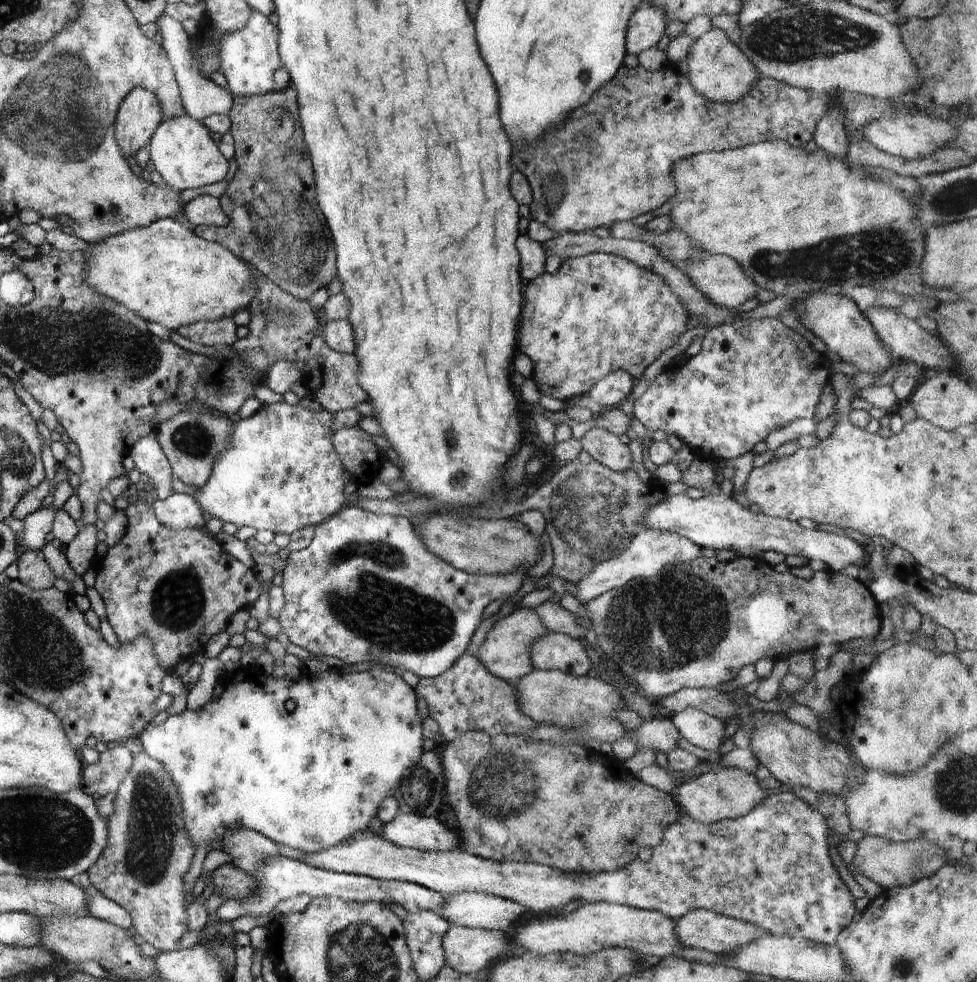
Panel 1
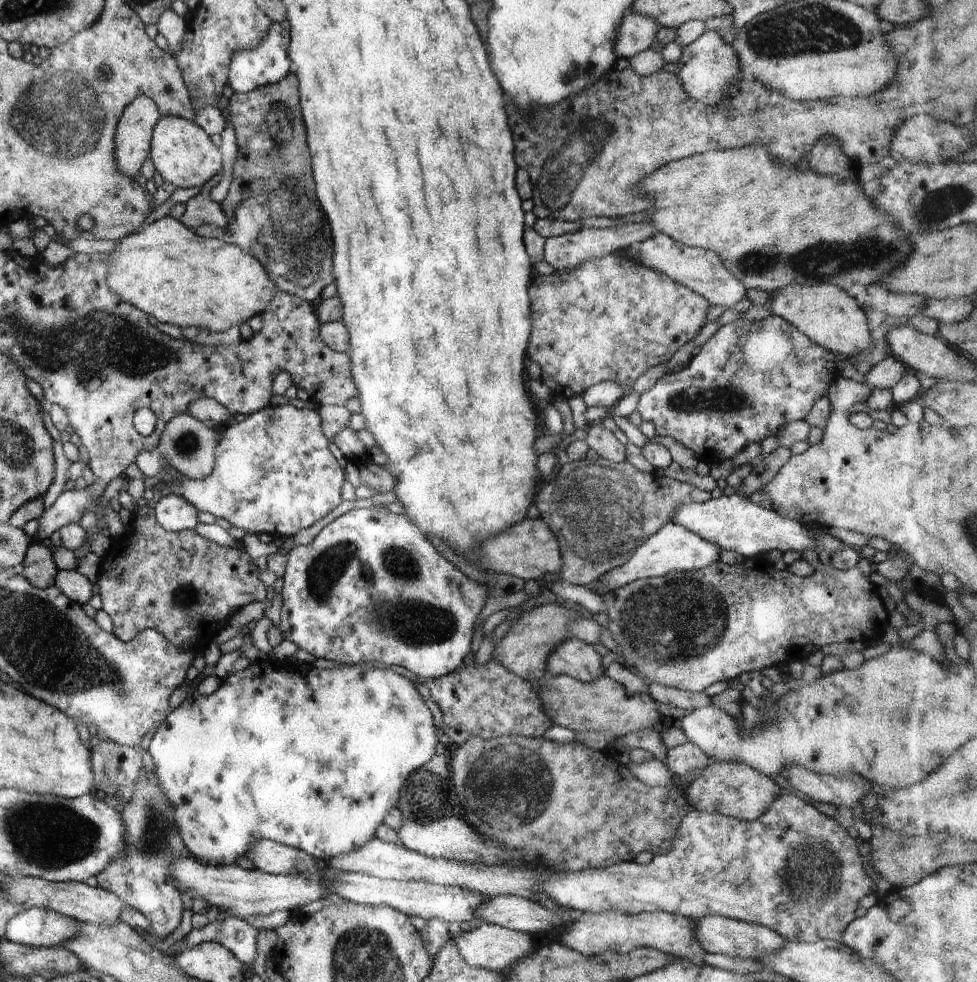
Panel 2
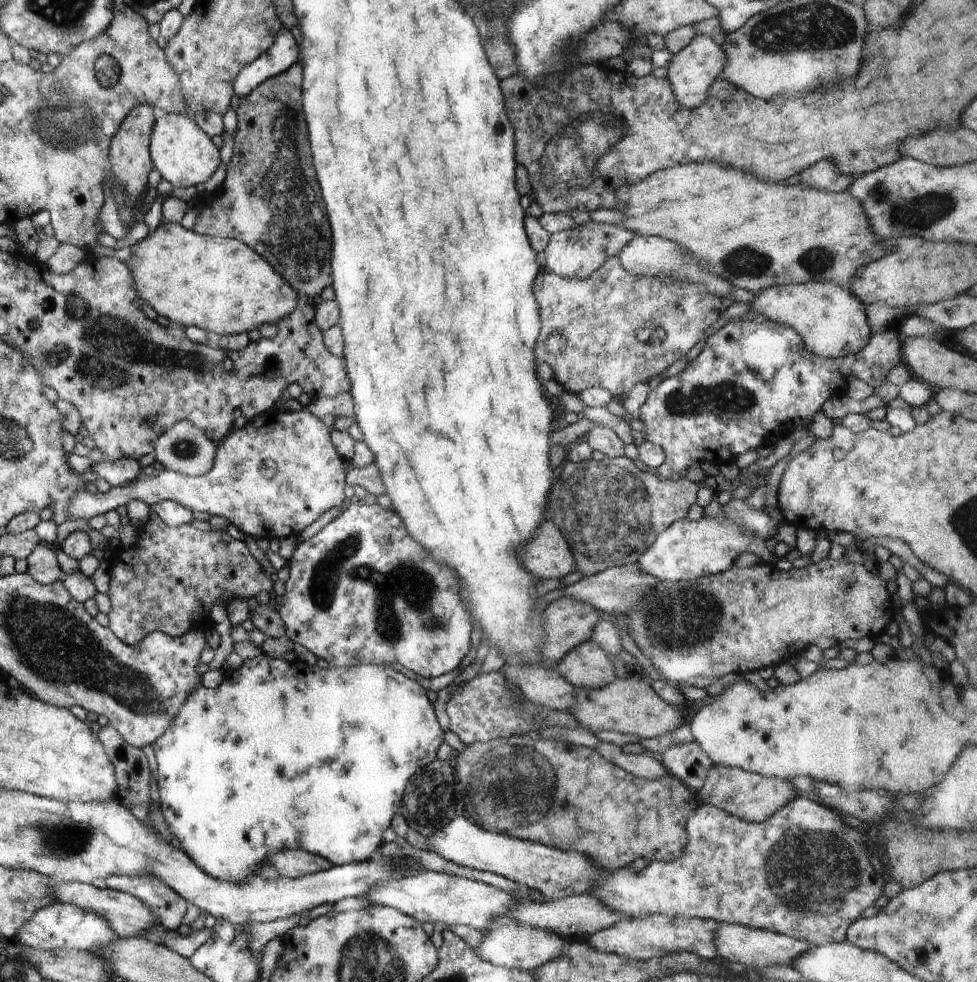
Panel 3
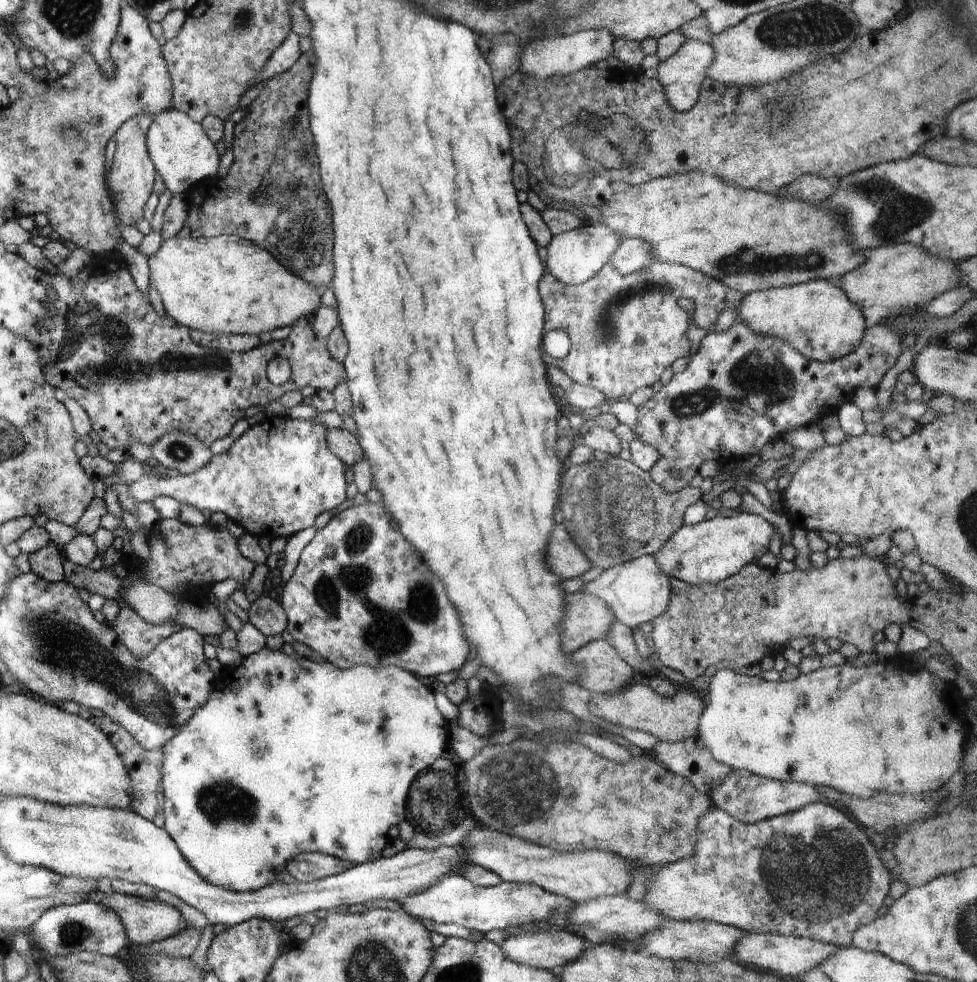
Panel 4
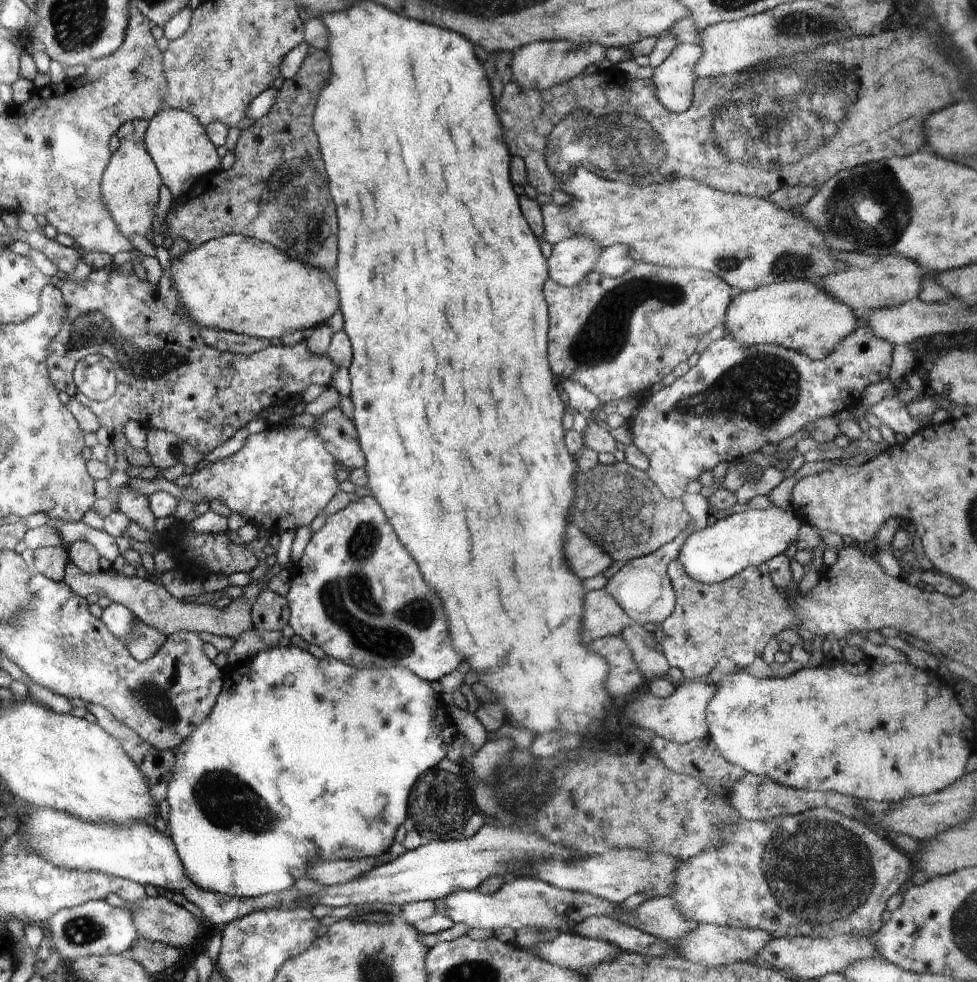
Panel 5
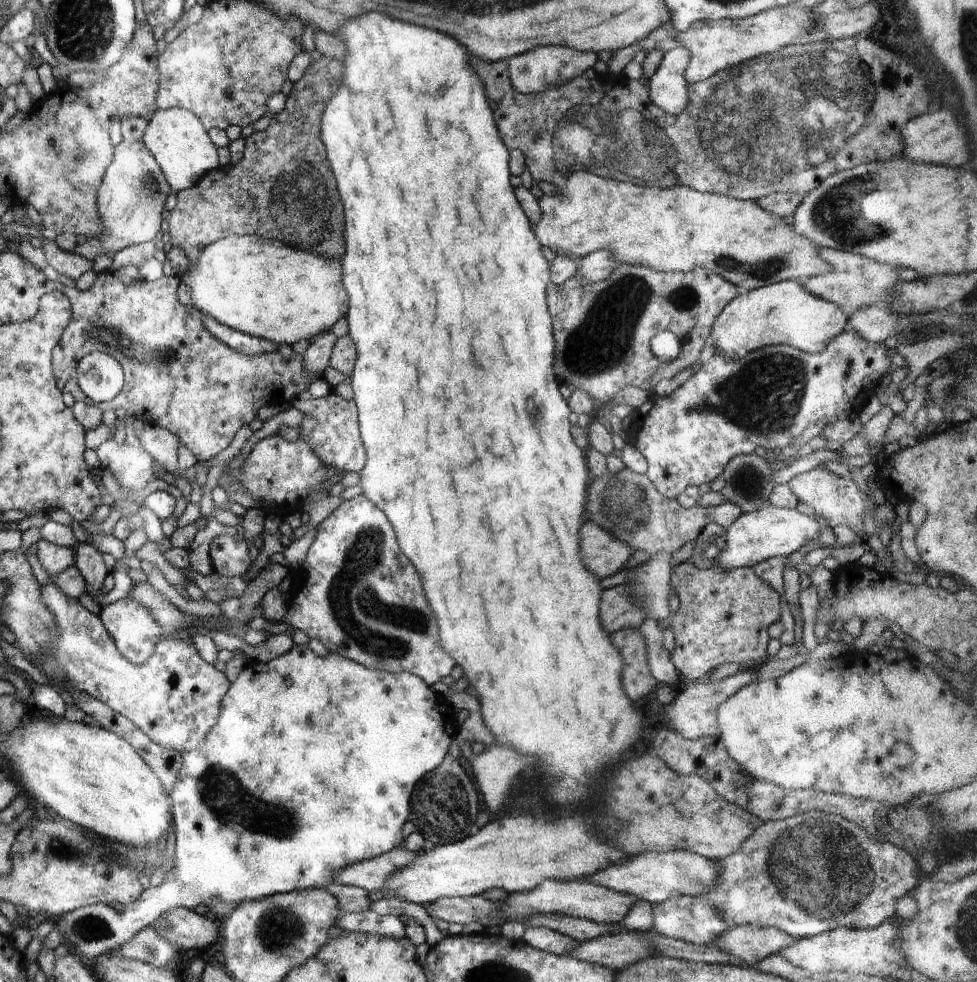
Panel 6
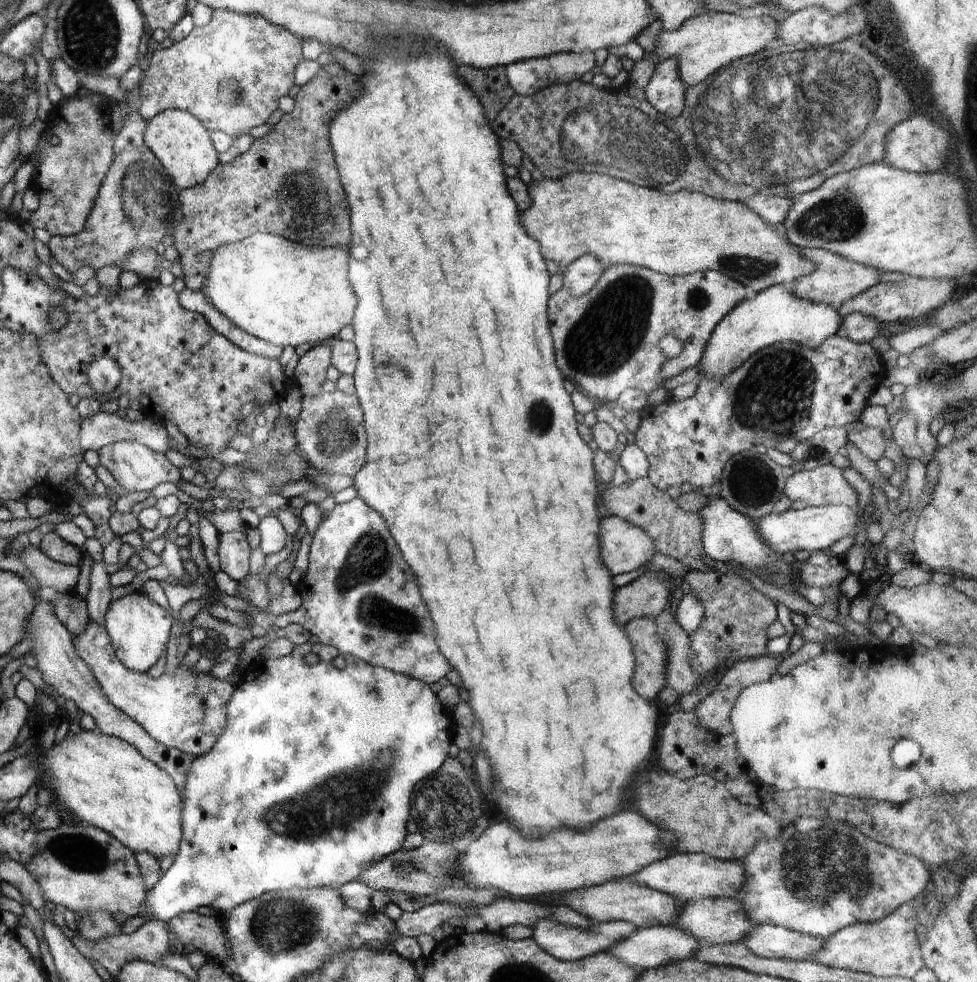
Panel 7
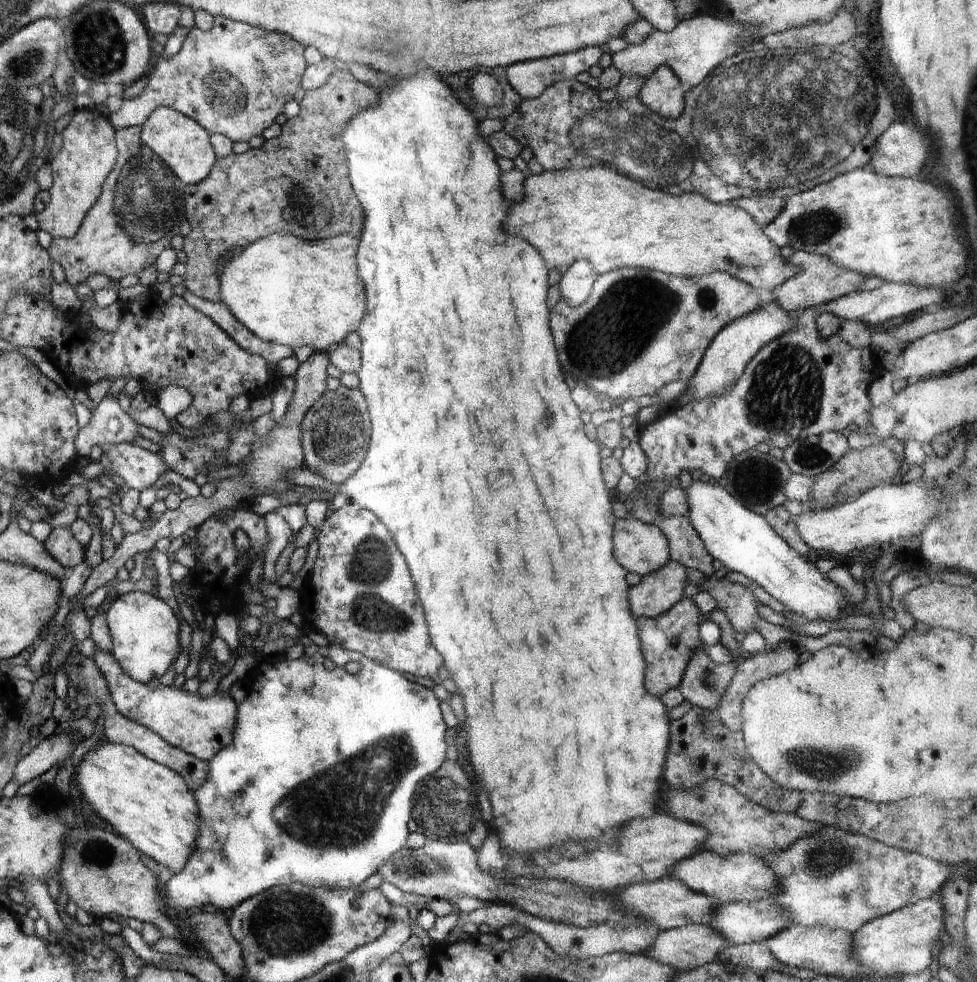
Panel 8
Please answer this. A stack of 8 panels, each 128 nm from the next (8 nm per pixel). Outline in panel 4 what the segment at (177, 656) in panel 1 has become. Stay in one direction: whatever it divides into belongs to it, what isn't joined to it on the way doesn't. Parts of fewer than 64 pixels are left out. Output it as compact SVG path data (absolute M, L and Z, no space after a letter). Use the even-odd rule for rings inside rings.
M179 518L160 519L156 528L152 528L147 534L150 558L141 560L138 569L128 568L130 571L125 580L130 584L139 581L156 584L170 596L180 596L184 584L212 586L214 582L222 582L228 578L244 586L252 576L256 564L240 553L237 542L238 538L225 527L211 524L194 527L184 524ZM119 600L118 604L120 604L120 614L116 616L113 628L119 640L123 641L137 658L146 658L150 649L182 628L172 620L166 620L164 624L158 626L150 624L126 602Z

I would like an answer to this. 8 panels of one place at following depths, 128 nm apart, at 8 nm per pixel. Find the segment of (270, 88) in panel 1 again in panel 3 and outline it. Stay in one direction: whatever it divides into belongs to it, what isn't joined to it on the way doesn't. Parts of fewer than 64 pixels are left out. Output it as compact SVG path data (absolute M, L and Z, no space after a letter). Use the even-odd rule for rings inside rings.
M286 27L276 34L274 44L260 54L254 62L244 66L234 80L234 95L242 98L248 96L254 88L258 88L265 80L282 72L286 72L300 60L299 45L292 32Z

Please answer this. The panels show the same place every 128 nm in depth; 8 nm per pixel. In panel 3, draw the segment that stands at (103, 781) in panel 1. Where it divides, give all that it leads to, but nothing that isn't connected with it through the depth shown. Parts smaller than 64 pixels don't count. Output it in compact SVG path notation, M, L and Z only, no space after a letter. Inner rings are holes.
M109 723L100 728L97 736L99 737L100 744L107 749L112 766L116 770L116 780L119 781L119 790L116 791L112 800L116 800L121 805L125 805L138 820L149 823L150 818L148 816L150 816L150 810L152 810L152 799L150 798L152 774L148 765L148 758L146 758L144 751L128 744Z

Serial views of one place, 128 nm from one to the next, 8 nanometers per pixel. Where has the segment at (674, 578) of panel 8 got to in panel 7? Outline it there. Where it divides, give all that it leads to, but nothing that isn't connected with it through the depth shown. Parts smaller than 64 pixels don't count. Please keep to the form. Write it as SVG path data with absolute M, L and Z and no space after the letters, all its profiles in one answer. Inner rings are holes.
M652 568L626 586L614 590L614 622L626 626L632 619L656 618L671 606L673 592Z

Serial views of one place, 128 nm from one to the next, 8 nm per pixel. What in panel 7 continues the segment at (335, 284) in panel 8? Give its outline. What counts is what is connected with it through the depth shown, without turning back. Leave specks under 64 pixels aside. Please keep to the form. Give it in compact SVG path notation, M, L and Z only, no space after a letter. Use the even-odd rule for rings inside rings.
M256 233L240 242L222 244L210 259L210 268L202 293L222 316L240 330L274 346L292 346L330 342L342 326L352 324L356 296L348 282L348 252L340 248L314 248L272 233Z

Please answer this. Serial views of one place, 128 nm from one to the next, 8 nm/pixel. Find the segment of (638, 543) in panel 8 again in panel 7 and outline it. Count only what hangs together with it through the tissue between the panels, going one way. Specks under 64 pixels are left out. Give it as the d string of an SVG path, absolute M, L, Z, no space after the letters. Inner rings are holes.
M616 516L602 517L600 558L612 574L651 565L656 552L654 540L638 526L632 526Z

